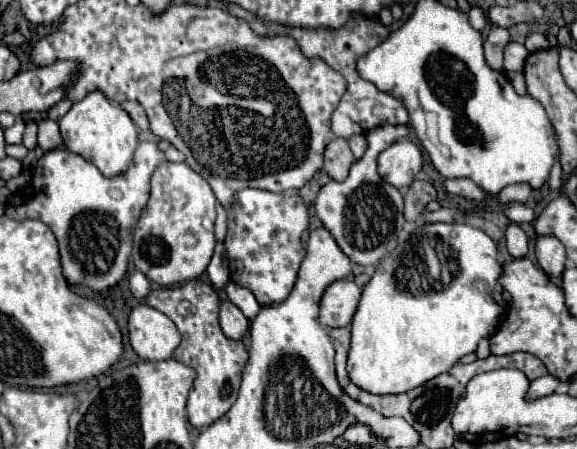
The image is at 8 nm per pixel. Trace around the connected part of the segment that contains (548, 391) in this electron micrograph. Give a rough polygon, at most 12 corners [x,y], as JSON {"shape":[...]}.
{"shape":[[552,375],[534,379],[528,401],[552,395],[560,381]]}

